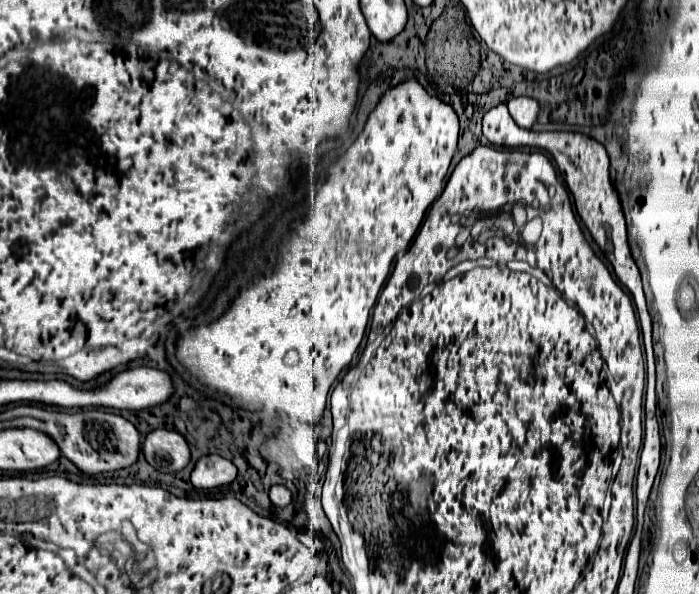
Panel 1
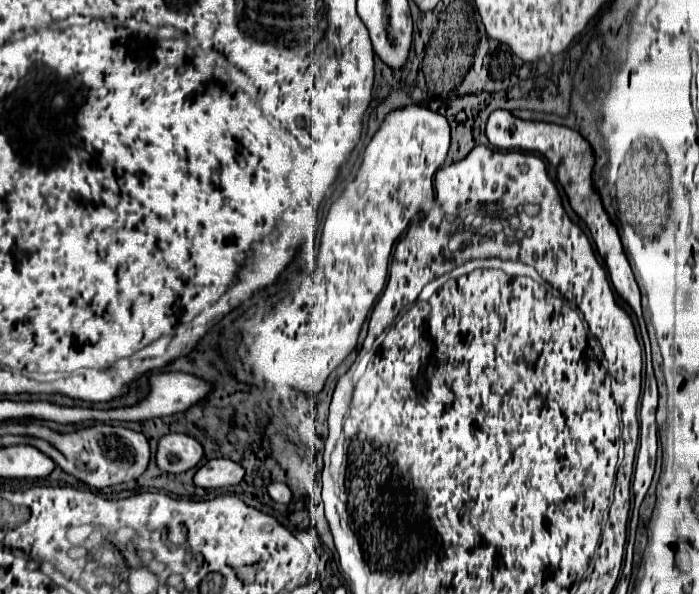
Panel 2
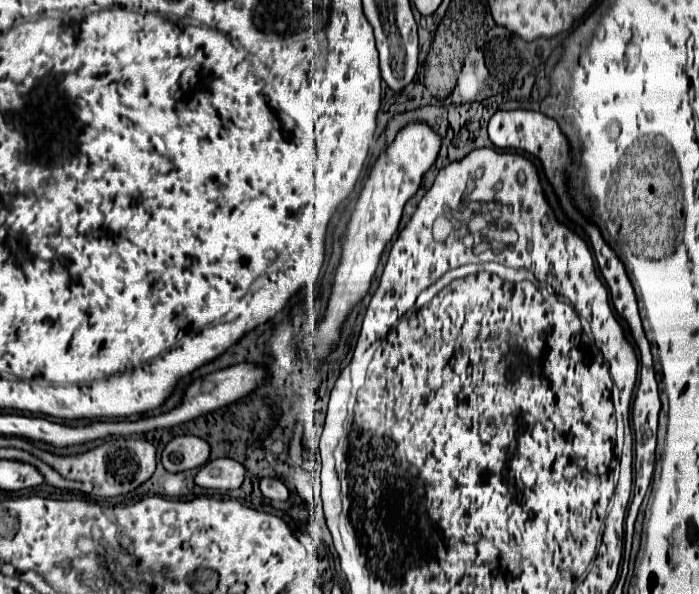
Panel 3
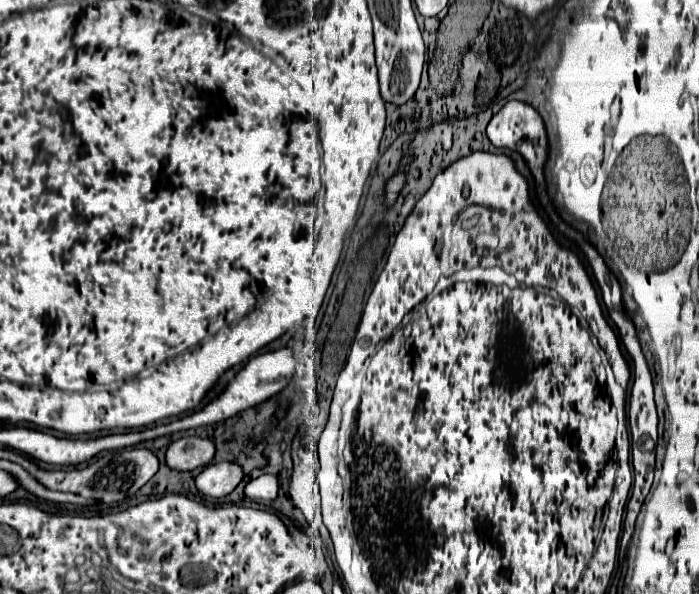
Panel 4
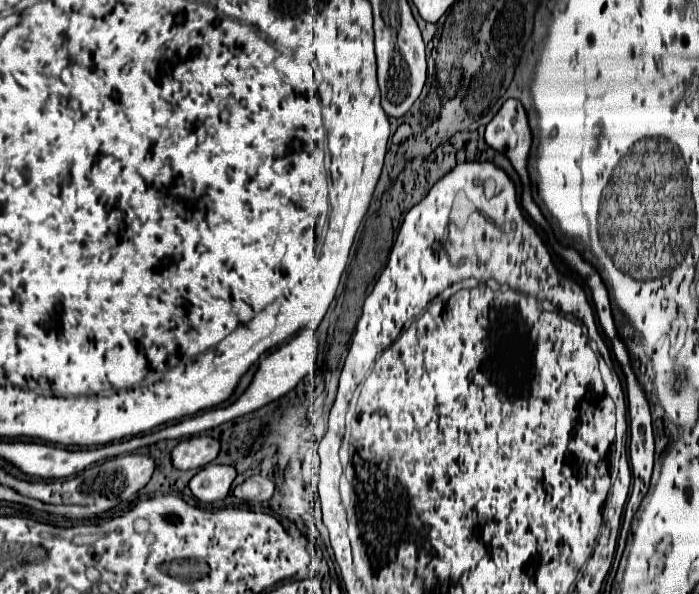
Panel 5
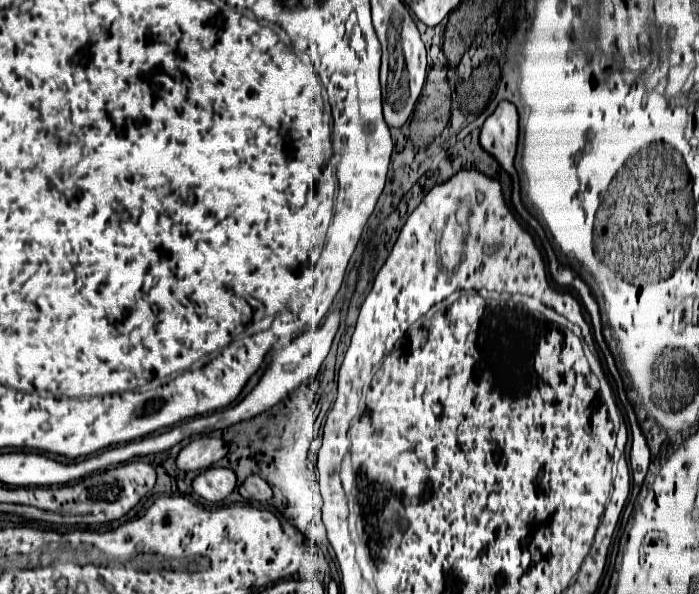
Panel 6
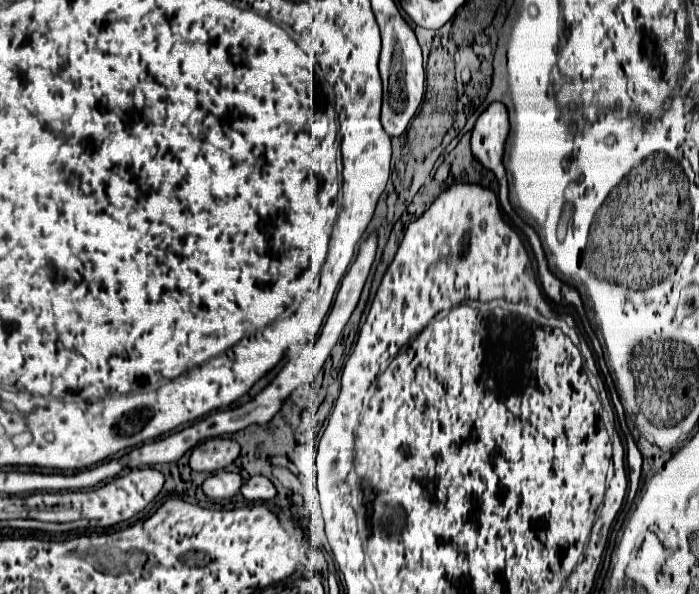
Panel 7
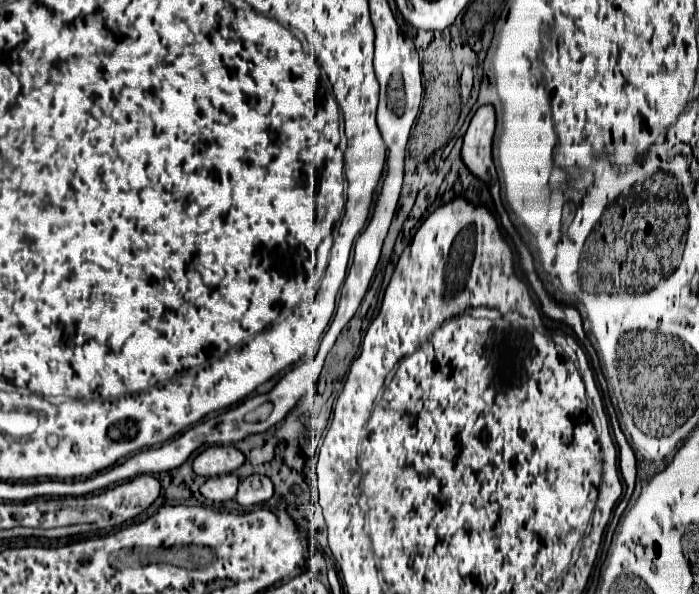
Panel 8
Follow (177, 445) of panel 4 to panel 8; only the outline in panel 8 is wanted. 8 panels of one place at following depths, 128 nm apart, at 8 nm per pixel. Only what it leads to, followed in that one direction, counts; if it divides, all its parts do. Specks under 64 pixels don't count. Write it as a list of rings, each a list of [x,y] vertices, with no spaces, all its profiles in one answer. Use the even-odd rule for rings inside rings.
[[[208,446],[194,458],[194,472],[198,476],[230,474],[244,464],[244,454],[234,446]]]

